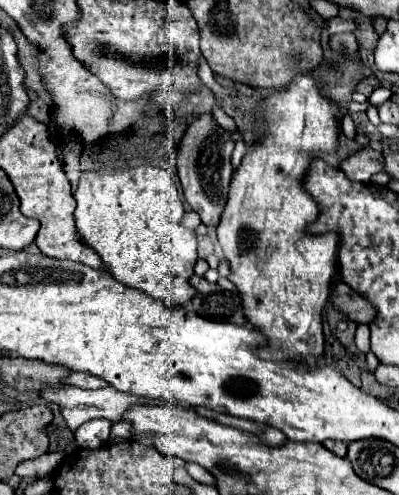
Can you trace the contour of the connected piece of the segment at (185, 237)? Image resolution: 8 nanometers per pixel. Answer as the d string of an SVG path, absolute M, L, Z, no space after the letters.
M150 164L86 170L80 172L74 198L80 238L100 252L102 262L118 282L160 298L168 306L182 306L192 300L194 288L188 280L198 258L196 232L182 226L186 210L168 170Z

